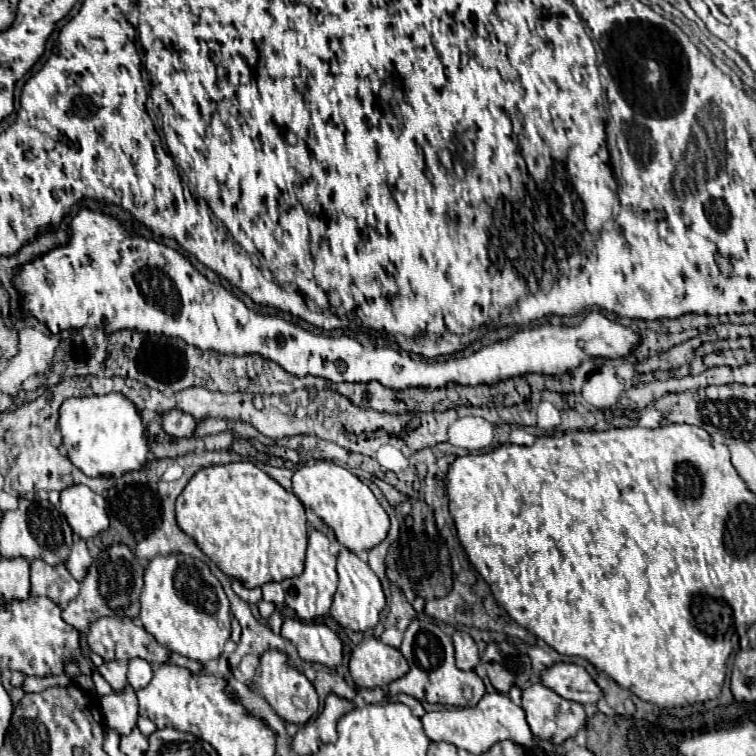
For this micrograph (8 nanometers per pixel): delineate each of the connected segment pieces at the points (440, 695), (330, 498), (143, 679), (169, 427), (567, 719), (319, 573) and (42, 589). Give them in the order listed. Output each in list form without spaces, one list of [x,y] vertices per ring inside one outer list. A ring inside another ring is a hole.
[[[413,619],[409,627],[403,633],[403,643],[399,647],[403,657],[409,663],[409,671],[393,681],[387,689],[389,697],[395,697],[399,693],[411,695],[419,701],[429,701],[429,703],[441,703],[441,705],[455,705],[455,707],[473,707],[479,703],[479,699],[485,695],[485,685],[477,677],[475,671],[461,671],[455,665],[453,659],[453,643],[451,637],[445,635],[433,621],[421,621]],[[471,687],[473,695],[471,699],[465,699],[463,689]]]
[[[317,461],[299,467],[293,475],[293,493],[305,507],[311,507],[323,523],[333,529],[337,541],[353,553],[369,551],[387,537],[389,517],[377,497],[357,475],[333,461]]]
[[[131,659],[129,661],[129,683],[135,689],[145,687],[153,677],[153,667],[145,659]]]
[[[169,411],[163,415],[163,429],[171,437],[191,437],[195,433],[197,419],[185,411]]]
[[[531,683],[529,687],[523,689],[521,707],[523,707],[525,715],[527,715],[527,723],[529,723],[531,731],[533,731],[533,735],[539,737],[539,739],[547,739],[547,741],[551,741],[555,745],[561,745],[563,741],[571,739],[577,731],[581,731],[585,727],[583,705],[559,697],[553,689],[545,687],[543,683]]]
[[[321,531],[309,533],[305,571],[299,577],[281,581],[281,587],[285,591],[287,607],[291,607],[299,619],[311,621],[311,619],[317,619],[317,617],[323,617],[329,613],[333,595],[337,591],[337,571],[335,571],[335,557],[329,553],[329,539],[325,533],[321,533]]]
[[[43,559],[31,561],[31,595],[51,597],[61,609],[79,595],[79,581],[75,581],[63,563],[51,567]]]

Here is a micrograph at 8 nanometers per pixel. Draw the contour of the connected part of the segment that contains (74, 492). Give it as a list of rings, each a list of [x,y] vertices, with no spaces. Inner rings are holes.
[[[73,485],[61,491],[61,513],[81,539],[95,537],[109,527],[105,499],[85,485]]]

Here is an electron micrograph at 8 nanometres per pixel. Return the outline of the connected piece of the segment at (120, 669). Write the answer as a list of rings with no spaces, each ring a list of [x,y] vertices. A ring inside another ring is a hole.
[[[105,661],[101,667],[97,667],[97,671],[107,679],[107,683],[113,687],[115,693],[120,693],[128,684],[126,663]]]

